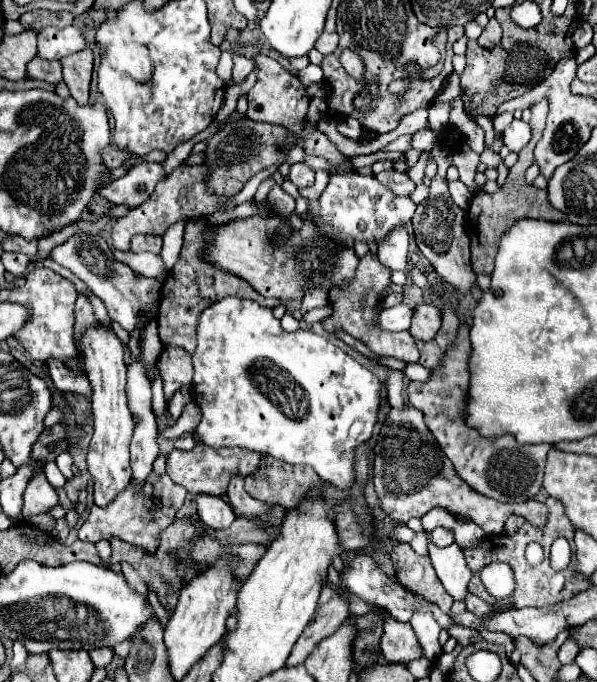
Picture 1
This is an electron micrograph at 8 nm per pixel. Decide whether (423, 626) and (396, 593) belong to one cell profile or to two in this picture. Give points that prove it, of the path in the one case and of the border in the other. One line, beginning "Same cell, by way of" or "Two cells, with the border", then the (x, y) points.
Two cells, with the border (410, 623), (413, 613), (417, 610), (417, 607), (427, 606), (431, 610), (432, 616), (436, 619), (436, 622), (438, 622), (438, 624), (443, 629)

